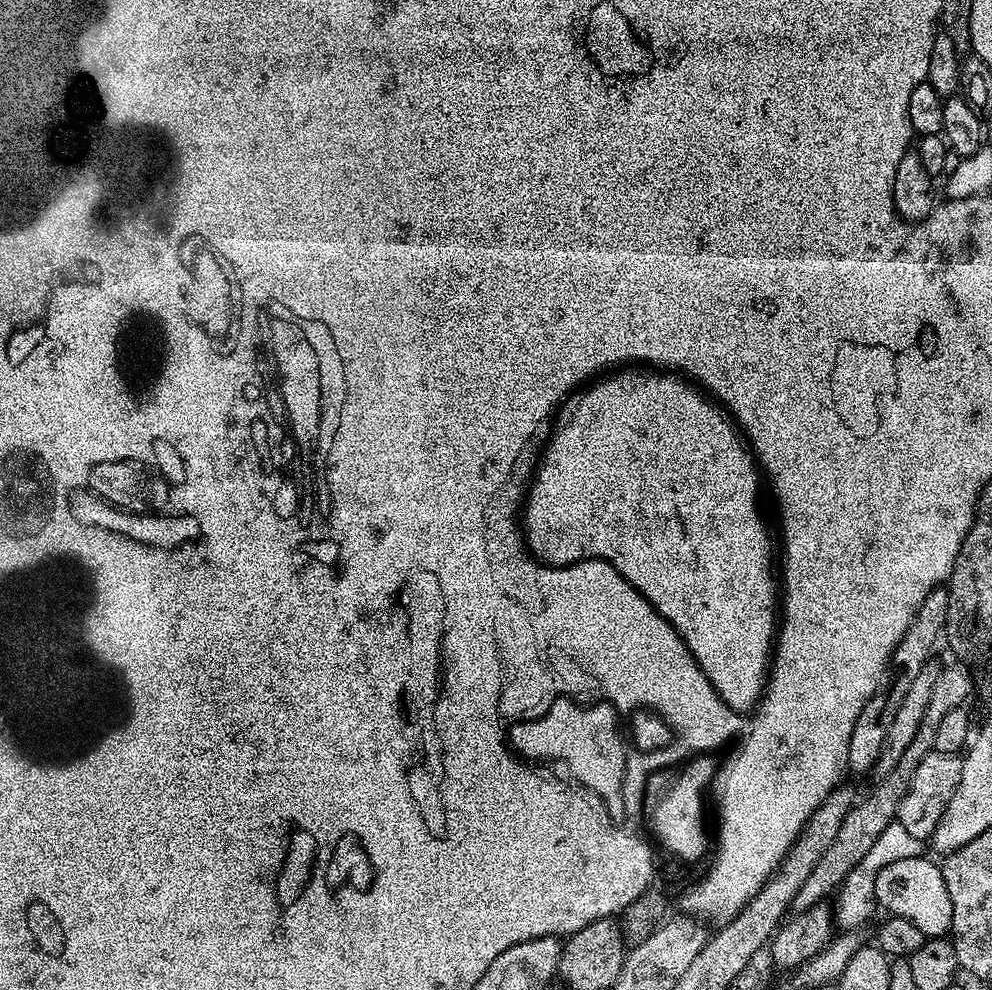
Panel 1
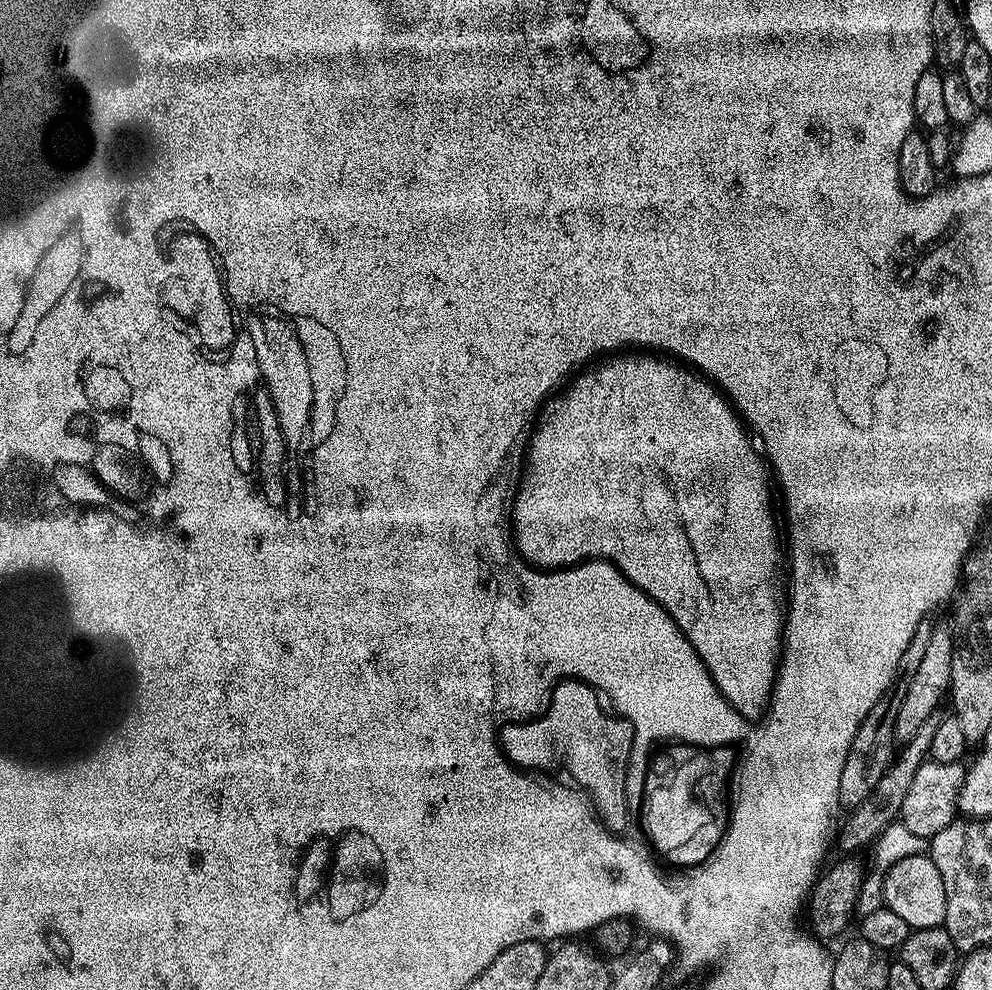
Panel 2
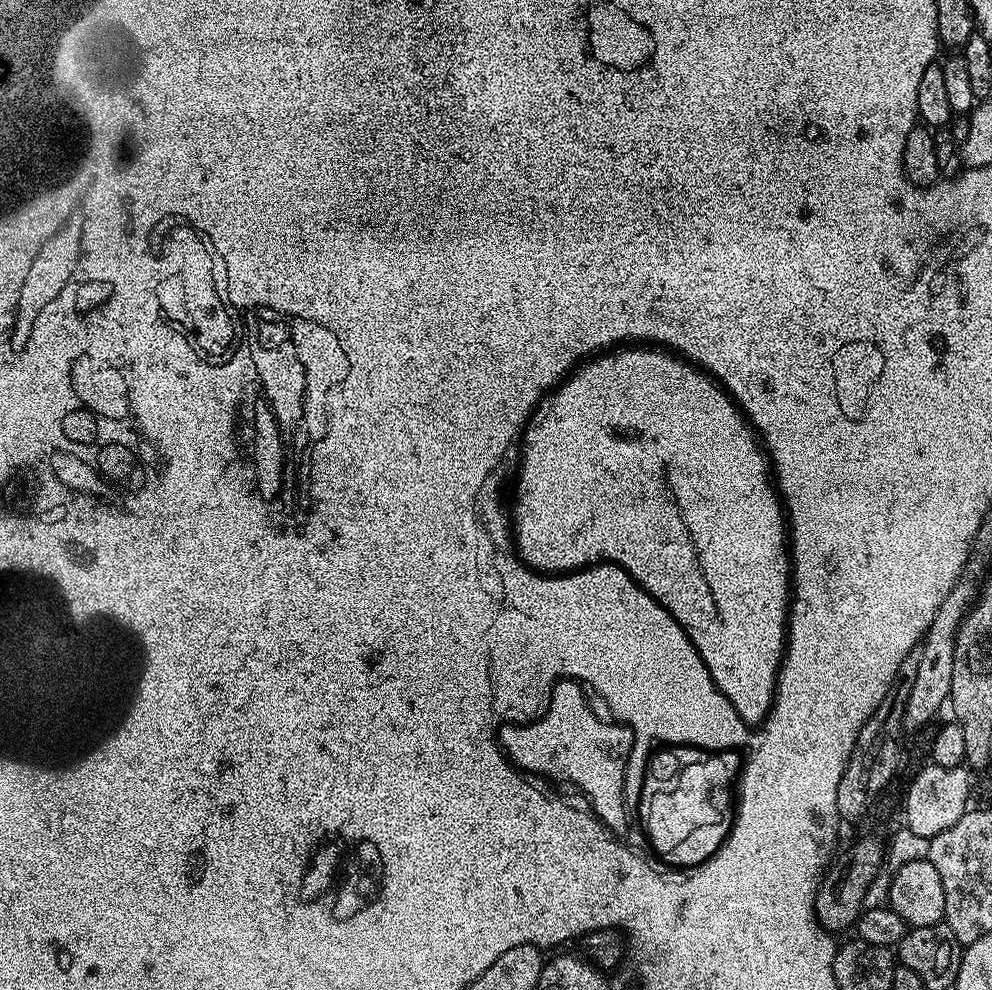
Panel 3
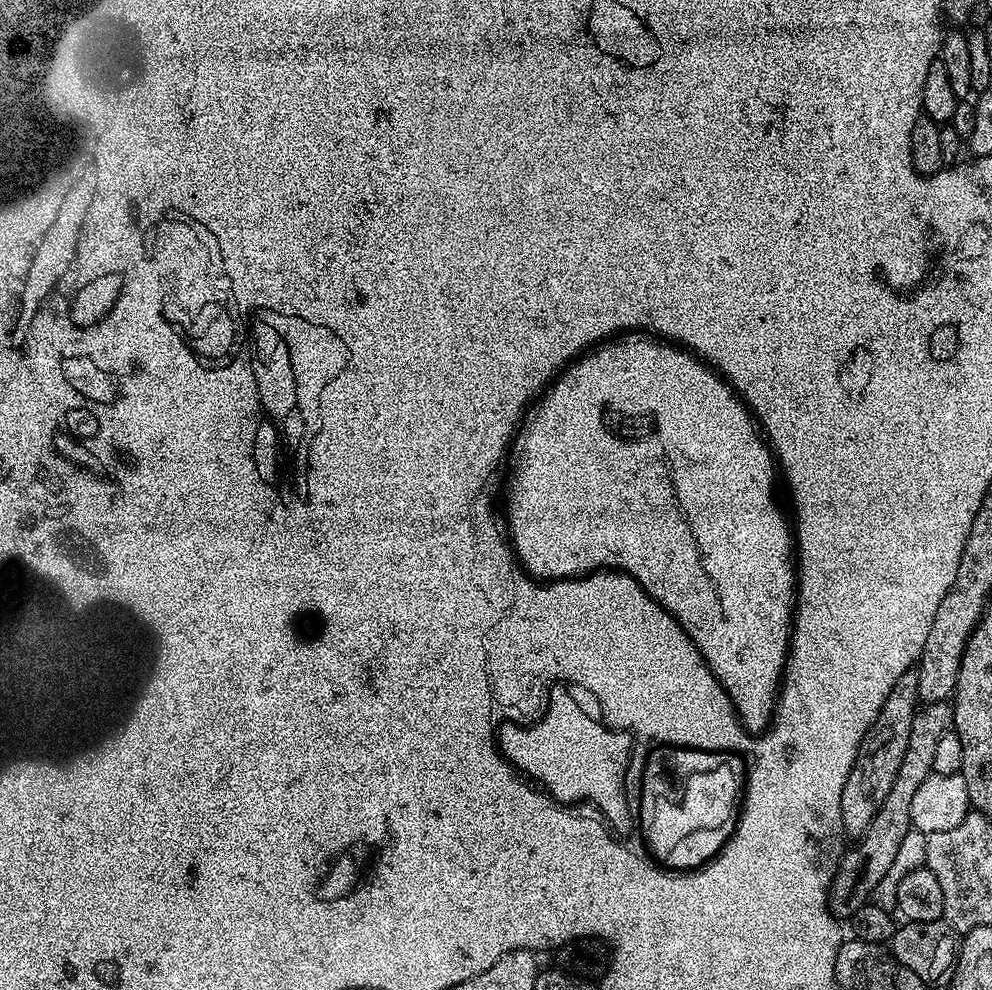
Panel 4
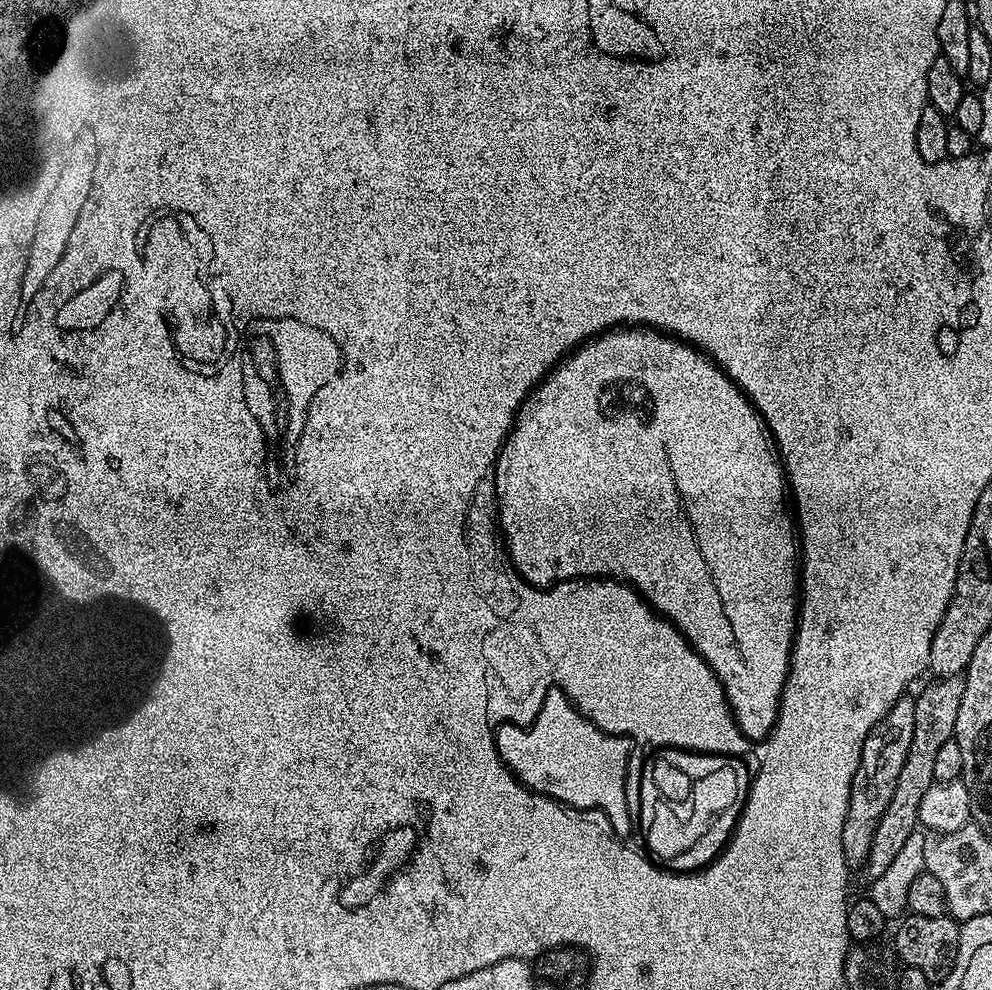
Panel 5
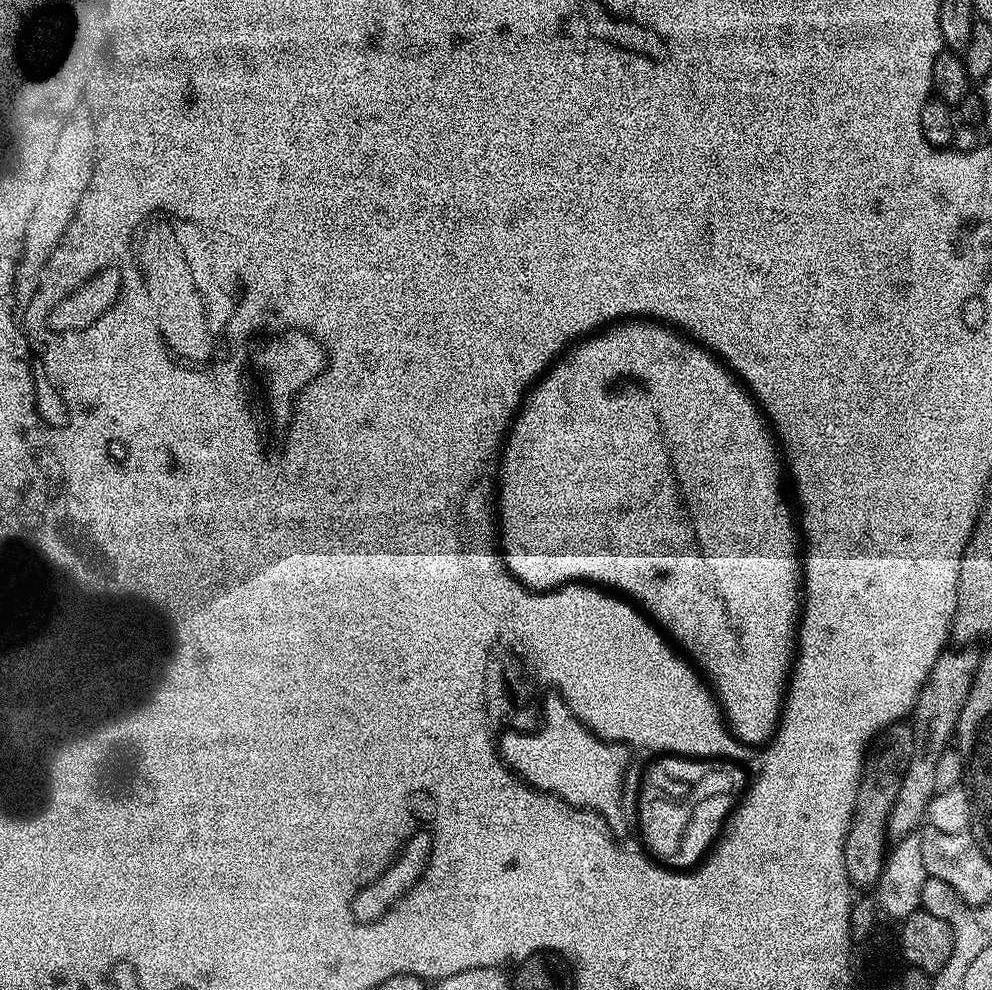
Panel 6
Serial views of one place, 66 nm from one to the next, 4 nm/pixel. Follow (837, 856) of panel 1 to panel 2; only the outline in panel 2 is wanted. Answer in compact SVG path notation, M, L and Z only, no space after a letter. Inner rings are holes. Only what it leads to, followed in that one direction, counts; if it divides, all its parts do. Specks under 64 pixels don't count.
M934 714L922 722L921 728L914 734L914 738L908 744L901 747L895 760L889 765L886 774L882 776L881 781L878 782L874 790L867 795L867 798L863 802L855 805L855 808L851 811L853 813L849 816L846 824L844 826L843 824L841 825L838 832L838 844L840 840L841 848L848 851L845 853L856 854L856 851L867 845L868 847L873 845L877 837L889 825L899 819L903 799L906 798L907 791L910 790L911 783L914 782L914 777L918 774L918 768L929 757L928 752L930 750L931 740L934 739L935 731L938 730L940 719L941 717L938 714Z

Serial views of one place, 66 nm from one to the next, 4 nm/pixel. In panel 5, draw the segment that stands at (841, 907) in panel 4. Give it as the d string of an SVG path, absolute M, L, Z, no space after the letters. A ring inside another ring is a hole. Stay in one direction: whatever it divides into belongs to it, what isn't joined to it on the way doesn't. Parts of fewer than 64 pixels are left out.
M963 675L945 676L931 682L933 684L926 685L920 696L915 697L914 738L910 738L910 750L906 750L906 762L902 762L902 771L898 773L894 794L882 813L882 822L878 822L878 830L874 830L874 842L870 842L870 854L866 861L869 881L886 874L886 866L890 866L890 862L894 862L902 846L906 846L906 838L917 835L920 823L918 806L922 806L923 795L934 783L934 761L938 758L938 750L956 734L958 705L962 702L964 689Z

